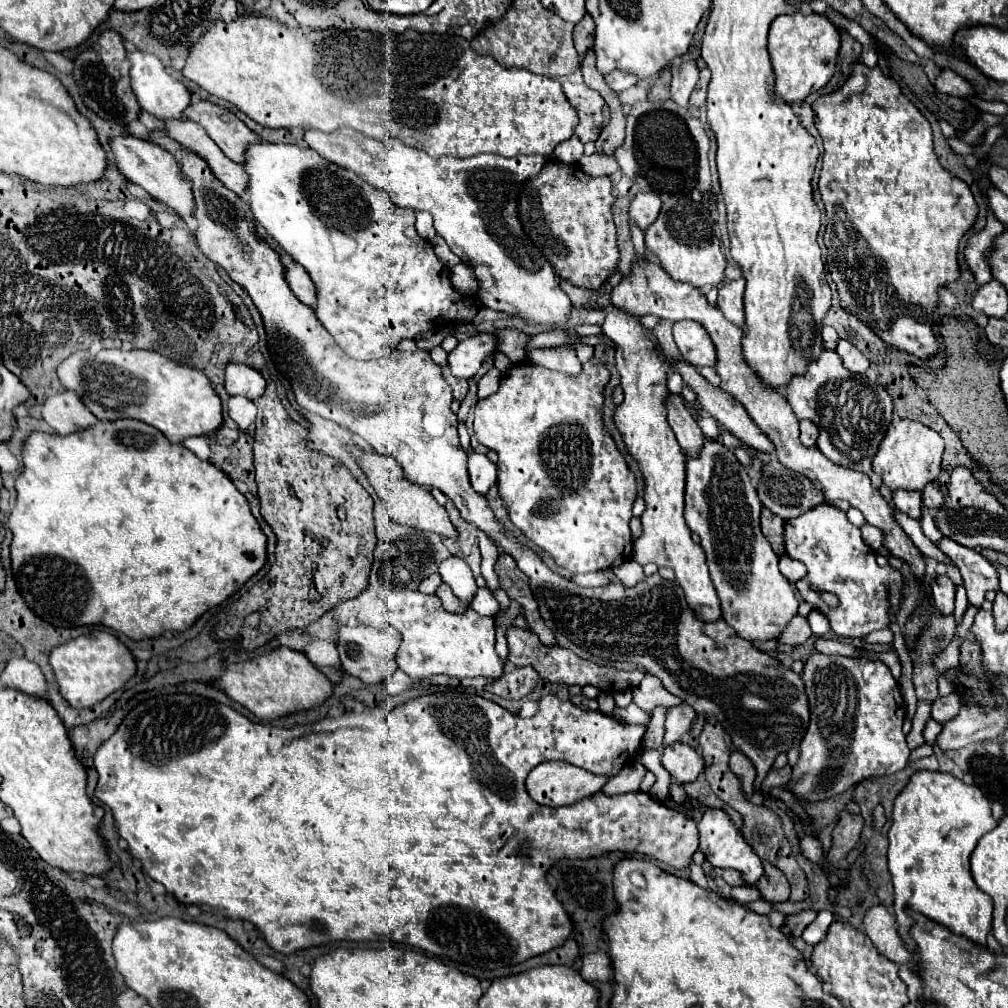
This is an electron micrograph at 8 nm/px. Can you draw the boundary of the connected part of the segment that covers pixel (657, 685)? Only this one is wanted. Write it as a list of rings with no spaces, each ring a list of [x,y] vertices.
[[[646,674],[645,679],[633,689],[633,695],[635,695],[633,703],[645,711],[653,711],[659,705],[673,707],[673,705],[681,703],[677,697],[673,697],[673,693],[669,693],[661,685],[661,681],[657,681],[657,677],[651,674]]]

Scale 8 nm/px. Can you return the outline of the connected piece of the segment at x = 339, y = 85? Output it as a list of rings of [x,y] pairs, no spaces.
[[[239,17],[231,23],[217,21],[217,25],[209,27],[209,33],[189,53],[183,75],[269,129],[301,127],[331,133],[339,127],[351,127],[379,139],[383,125],[389,135],[423,149],[435,159],[467,159],[481,153],[551,157],[555,145],[567,141],[577,123],[575,109],[563,95],[559,81],[529,73],[527,69],[507,69],[493,57],[473,53],[469,41],[457,35],[423,35],[413,31],[381,35],[359,29],[311,31],[301,27],[289,29],[269,17]]]

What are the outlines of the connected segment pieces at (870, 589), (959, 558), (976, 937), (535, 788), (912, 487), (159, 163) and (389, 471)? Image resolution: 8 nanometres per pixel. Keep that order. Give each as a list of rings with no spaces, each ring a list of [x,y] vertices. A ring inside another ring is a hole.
[[[821,503],[793,521],[785,521],[785,551],[789,557],[805,563],[807,575],[795,587],[813,609],[829,619],[835,635],[865,639],[871,631],[891,627],[891,611],[901,607],[905,577],[891,565],[877,565],[873,549],[863,541],[859,527],[851,525],[841,509]],[[819,591],[837,595],[839,607],[829,609],[819,599]]]
[[[943,537],[937,547],[961,571],[961,577],[963,577],[963,583],[967,589],[967,599],[971,605],[981,607],[981,603],[985,599],[985,591],[999,591],[997,571],[979,551],[963,547],[947,537]]]
[[[915,771],[909,779],[909,783],[903,787],[903,791],[897,795],[893,803],[893,823],[889,829],[889,871],[893,877],[895,887],[895,917],[899,923],[899,935],[903,937],[909,951],[915,949],[913,939],[909,937],[911,919],[905,915],[905,907],[911,907],[925,917],[945,925],[957,935],[967,937],[969,941],[975,941],[979,945],[985,945],[985,937],[991,931],[991,913],[993,913],[993,901],[977,889],[975,881],[971,879],[969,869],[969,857],[977,845],[977,841],[989,833],[997,821],[991,815],[991,805],[983,791],[977,785],[967,785],[961,779],[957,779],[951,773],[941,771]]]
[[[547,761],[529,773],[527,791],[541,805],[561,807],[601,791],[605,783],[605,777],[591,777],[589,771],[577,769],[575,765]]]
[[[895,419],[881,447],[873,459],[873,471],[881,475],[883,483],[891,489],[907,489],[907,491],[923,491],[927,483],[935,483],[941,473],[941,455],[943,455],[943,439],[939,433],[929,429],[919,421]]]
[[[115,135],[109,141],[109,149],[115,155],[115,163],[117,169],[135,185],[143,187],[151,197],[167,203],[173,211],[181,213],[181,215],[191,215],[193,211],[193,193],[191,193],[191,183],[189,179],[181,173],[181,167],[177,163],[177,159],[167,153],[165,149],[161,149],[159,145],[145,141],[145,139],[137,139],[133,135]]]
[[[351,449],[351,451],[355,453],[355,457],[359,461],[359,467],[365,471],[365,475],[371,481],[373,489],[377,491],[379,499],[383,501],[385,511],[389,513],[389,517],[395,523],[409,525],[409,527],[415,527],[415,529],[421,529],[421,531],[433,531],[433,533],[439,533],[441,537],[449,537],[449,539],[457,537],[457,529],[453,527],[445,507],[441,507],[427,489],[411,483],[405,477],[401,465],[397,465],[397,461],[393,461],[393,457],[385,457],[385,455],[379,455],[379,453],[367,453],[367,451],[361,451],[361,449]]]

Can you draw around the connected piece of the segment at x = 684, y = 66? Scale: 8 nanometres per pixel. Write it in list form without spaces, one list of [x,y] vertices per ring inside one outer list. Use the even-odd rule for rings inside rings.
[[[675,61],[671,65],[673,81],[671,81],[671,99],[679,107],[687,107],[689,95],[699,79],[699,69],[693,61]]]

